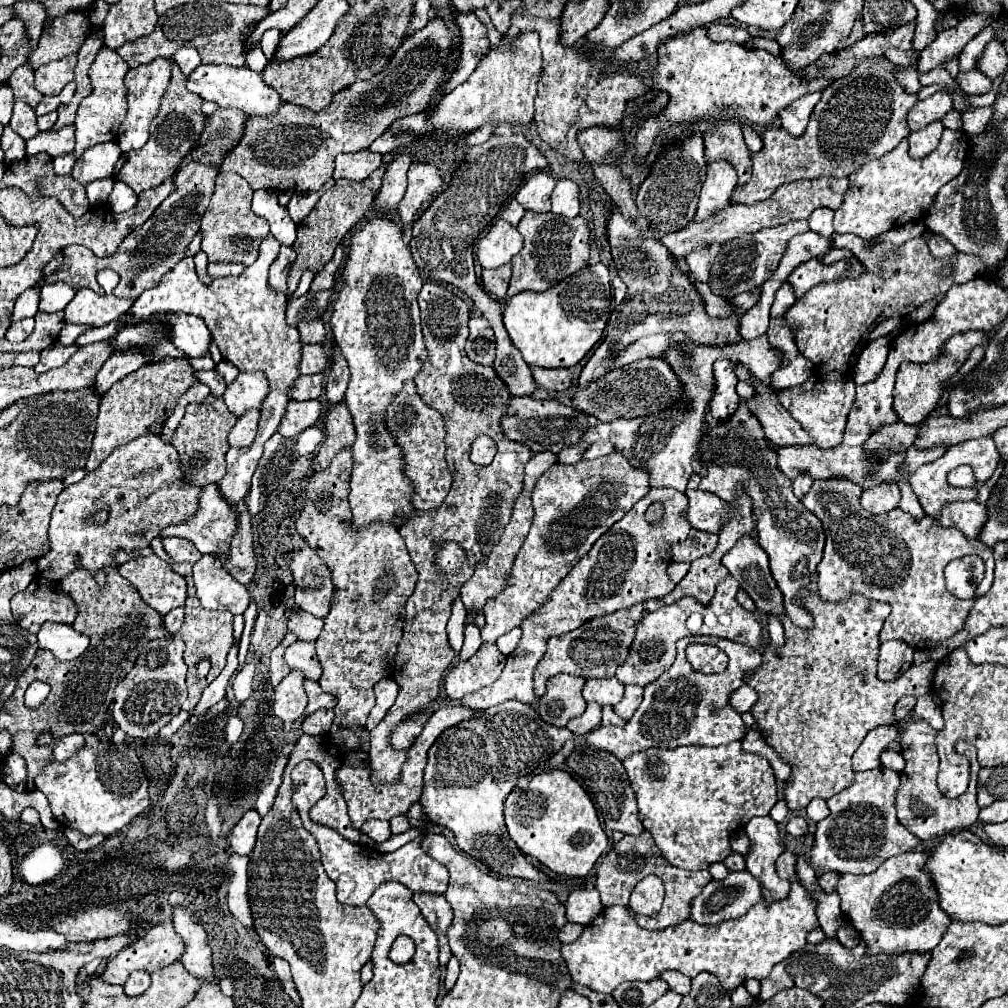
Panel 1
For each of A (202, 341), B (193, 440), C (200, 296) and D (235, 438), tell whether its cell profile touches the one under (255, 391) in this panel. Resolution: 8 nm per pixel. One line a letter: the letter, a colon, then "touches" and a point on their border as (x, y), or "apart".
A: apart
B: touches (228, 409)
C: touches (266, 380)
D: touches (247, 410)

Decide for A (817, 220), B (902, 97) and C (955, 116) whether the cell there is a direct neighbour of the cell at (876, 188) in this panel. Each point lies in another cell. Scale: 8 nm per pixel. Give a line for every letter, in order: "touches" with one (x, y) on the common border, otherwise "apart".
A: touches (832, 221)
B: touches (877, 158)
C: touches (953, 130)

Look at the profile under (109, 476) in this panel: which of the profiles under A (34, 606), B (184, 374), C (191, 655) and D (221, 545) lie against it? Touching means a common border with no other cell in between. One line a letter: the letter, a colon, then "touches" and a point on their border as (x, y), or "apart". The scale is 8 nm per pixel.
A: touches (48, 579)
B: touches (116, 447)
C: touches (152, 539)
D: touches (186, 519)

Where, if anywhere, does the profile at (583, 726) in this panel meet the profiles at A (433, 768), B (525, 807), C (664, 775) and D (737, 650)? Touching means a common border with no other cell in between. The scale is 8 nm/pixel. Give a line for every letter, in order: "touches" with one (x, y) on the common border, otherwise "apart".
A: touches (571, 731)
B: apart
C: apart
D: touches (591, 731)

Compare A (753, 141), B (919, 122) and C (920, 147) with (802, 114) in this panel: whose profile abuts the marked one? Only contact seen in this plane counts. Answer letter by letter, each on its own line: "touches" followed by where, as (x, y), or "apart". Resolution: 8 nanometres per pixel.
A: apart
B: apart
C: apart

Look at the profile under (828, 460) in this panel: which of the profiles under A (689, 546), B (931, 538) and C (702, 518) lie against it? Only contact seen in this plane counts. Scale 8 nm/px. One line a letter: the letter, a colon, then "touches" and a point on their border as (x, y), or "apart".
A: apart
B: touches (841, 477)
C: apart

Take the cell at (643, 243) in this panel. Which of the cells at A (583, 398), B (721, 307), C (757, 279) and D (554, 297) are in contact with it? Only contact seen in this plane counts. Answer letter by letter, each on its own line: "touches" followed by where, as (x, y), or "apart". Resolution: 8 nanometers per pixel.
A: touches (596, 378)
B: touches (704, 301)
C: touches (742, 292)
D: touches (605, 324)

